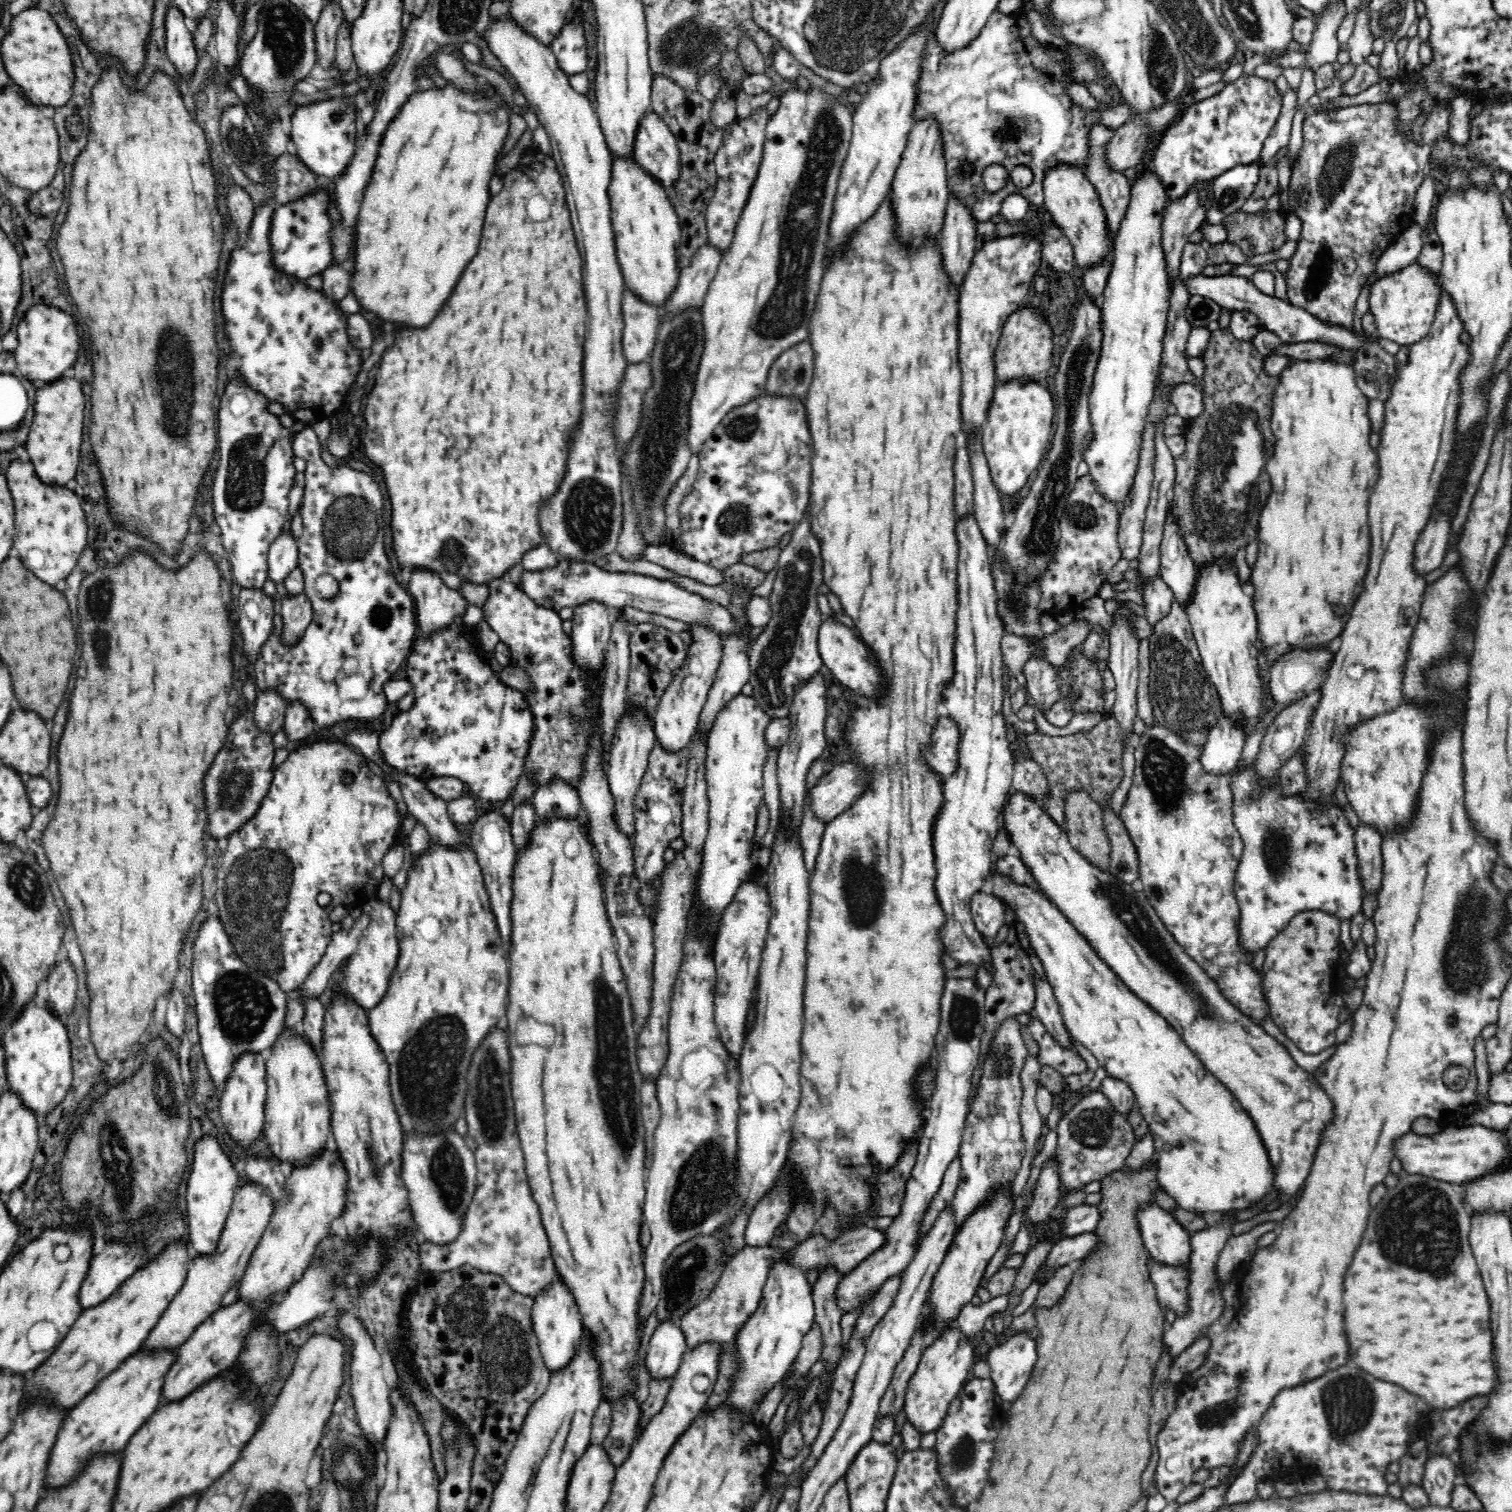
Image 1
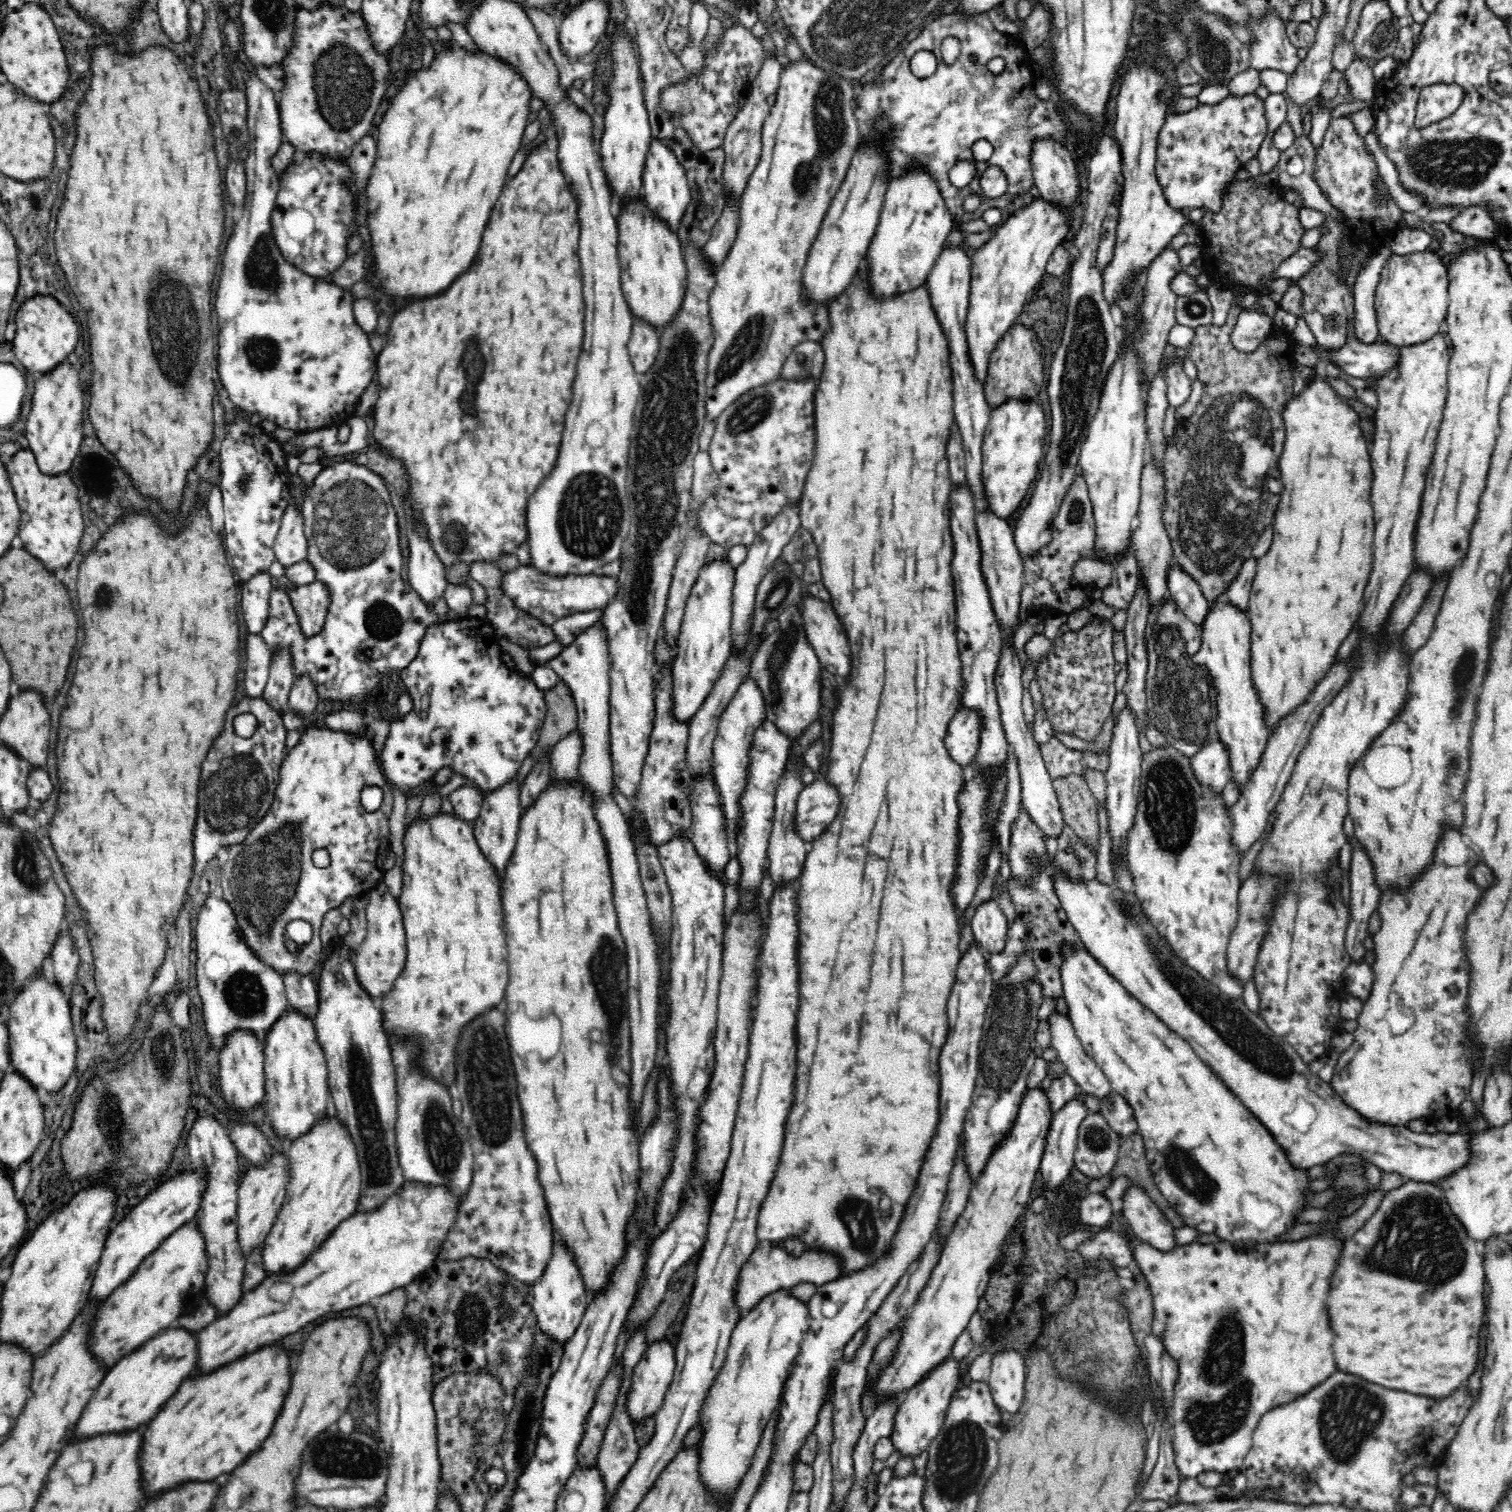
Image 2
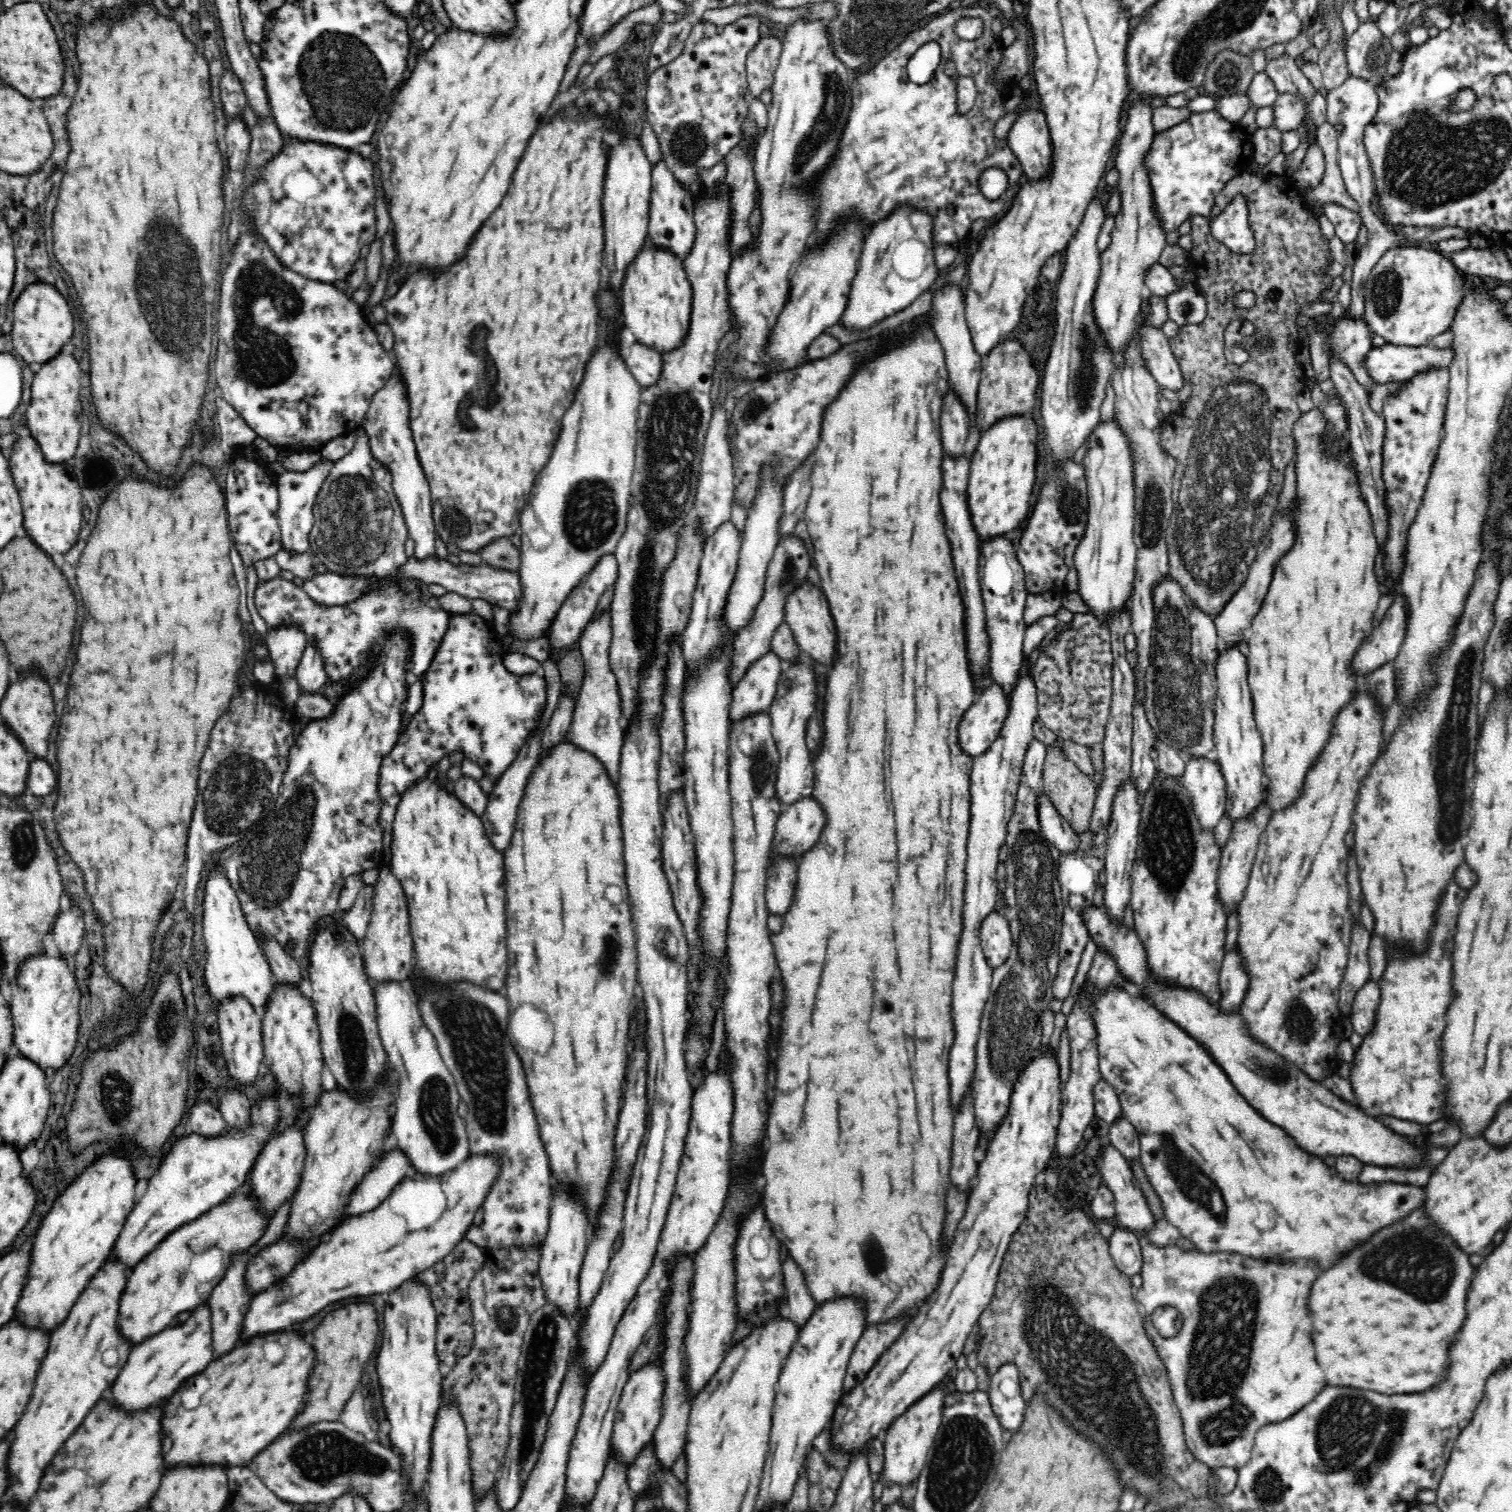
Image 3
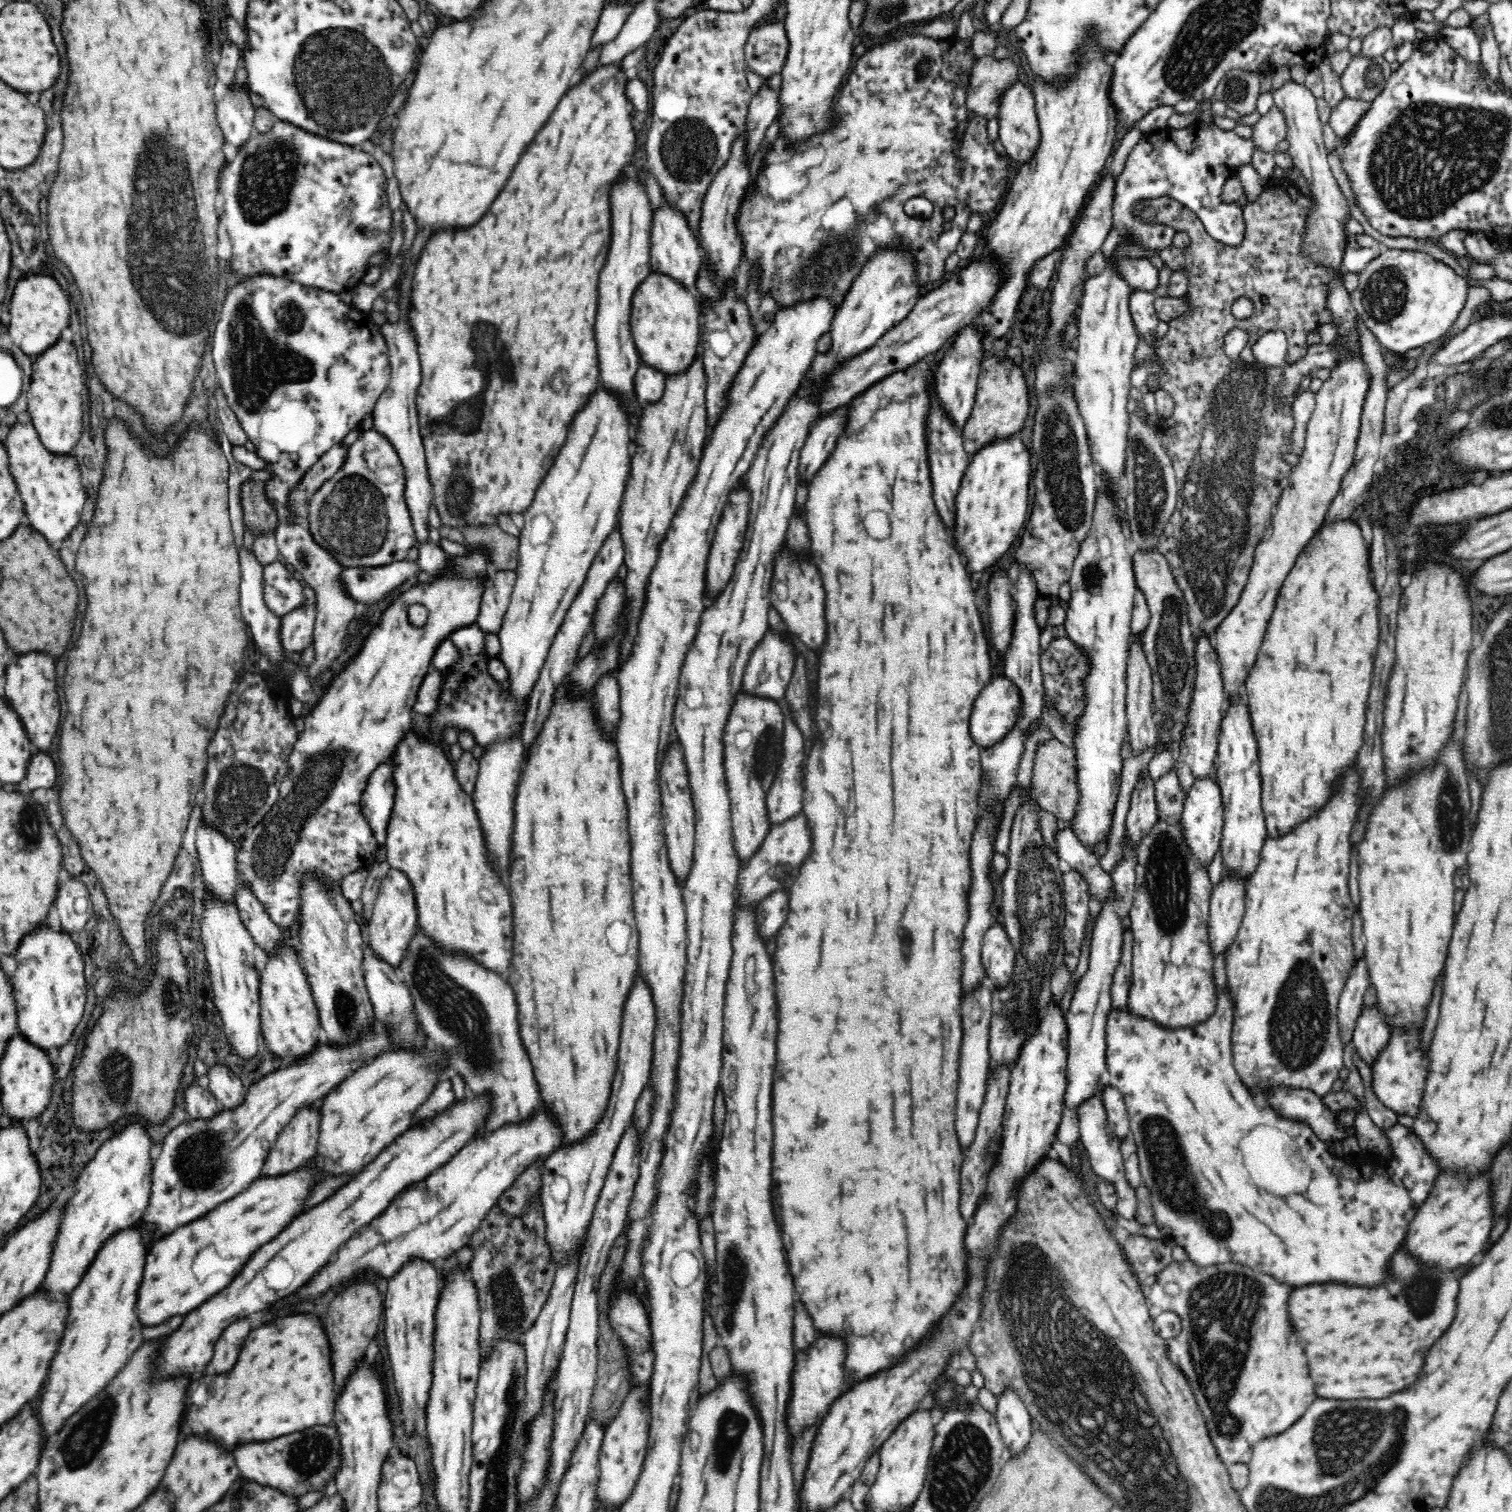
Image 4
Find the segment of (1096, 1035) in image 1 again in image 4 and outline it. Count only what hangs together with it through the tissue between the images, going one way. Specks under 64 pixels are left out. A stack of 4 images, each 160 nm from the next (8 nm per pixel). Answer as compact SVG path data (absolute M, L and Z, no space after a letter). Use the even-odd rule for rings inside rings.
M1226 990L1217 996L1214 1014L1206 1022L1195 1027L1166 1029L1154 1023L1154 1021L1134 1017L1126 1008L1120 1011L1111 1009L1107 1018L1106 1056L1107 1070L1110 1072L1109 1084L1116 1087L1123 1096L1129 1114L1132 1140L1136 1144L1137 1156L1140 1158L1138 1164L1141 1180L1143 1185L1150 1190L1150 1200L1152 1200L1150 1205L1152 1205L1154 1218L1156 1218L1155 1225L1162 1238L1170 1240L1175 1248L1182 1248L1187 1258L1198 1267L1206 1268L1221 1265L1224 1262L1244 1264L1248 1268L1256 1268L1256 1270L1260 1270L1260 1272L1264 1272L1268 1276L1274 1276L1278 1282L1284 1282L1284 1284L1290 1284L1290 1286L1324 1284L1324 1282L1344 1282L1344 1284L1350 1284L1350 1286L1380 1286L1382 1282L1388 1280L1388 1264L1390 1264L1392 1257L1398 1254L1410 1222L1413 1221L1418 1209L1429 1197L1432 1187L1435 1186L1438 1172L1440 1172L1438 1163L1430 1157L1430 1153L1427 1153L1424 1149L1422 1141L1414 1136L1411 1128L1396 1123L1395 1126L1383 1132L1390 1144L1390 1156L1382 1158L1382 1161L1378 1163L1380 1165L1380 1174L1372 1172L1372 1180L1364 1180L1364 1176L1356 1168L1357 1162L1348 1161L1344 1157L1332 1154L1326 1145L1326 1141L1318 1138L1318 1135L1310 1128L1310 1124L1284 1118L1270 1105L1266 1107L1255 1105L1252 1094L1248 1092L1248 1089L1244 1088L1244 1083L1240 1082L1237 1070L1233 1065L1233 1050L1231 1047L1233 1018L1234 1005L1232 1005L1230 995L1226 993ZM1256 1126L1268 1126L1270 1130L1278 1130L1278 1134L1272 1132L1274 1140L1278 1140L1278 1144L1282 1144L1284 1140L1296 1141L1296 1150L1284 1150L1282 1146L1274 1146L1270 1150L1270 1154L1266 1154L1266 1182L1252 1182L1252 1174L1248 1172L1244 1156L1242 1156L1246 1152L1254 1154L1256 1150L1260 1150L1258 1146L1262 1144L1262 1138L1246 1138L1252 1132L1252 1128L1256 1128ZM1242 1140L1246 1140L1246 1144L1252 1144L1250 1148L1244 1148L1246 1152L1242 1152Z

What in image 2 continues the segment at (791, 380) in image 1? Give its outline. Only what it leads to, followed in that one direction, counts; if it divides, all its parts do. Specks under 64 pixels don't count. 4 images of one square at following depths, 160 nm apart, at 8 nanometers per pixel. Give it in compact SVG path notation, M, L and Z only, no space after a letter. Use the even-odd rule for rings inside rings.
M804 341L797 344L786 359L781 370L782 378L802 378L813 376L820 378L825 363L825 354L821 343Z

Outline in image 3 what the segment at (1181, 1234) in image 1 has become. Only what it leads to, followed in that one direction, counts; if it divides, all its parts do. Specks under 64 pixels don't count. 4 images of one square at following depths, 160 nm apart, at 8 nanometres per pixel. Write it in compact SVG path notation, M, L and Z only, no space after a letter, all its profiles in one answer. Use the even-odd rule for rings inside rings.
M1108 1140L1103 1144L1099 1159L1098 1172L1115 1200L1115 1217L1136 1233L1152 1228L1154 1217L1128 1161Z

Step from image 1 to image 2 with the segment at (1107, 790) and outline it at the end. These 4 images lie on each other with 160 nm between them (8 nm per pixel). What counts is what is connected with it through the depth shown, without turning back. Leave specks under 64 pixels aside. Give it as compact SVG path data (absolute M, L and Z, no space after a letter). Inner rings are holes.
M1056 737L1042 746L1041 753L1046 770L1052 778L1072 773L1082 775L1084 768L1095 768L1104 773L1108 768L1109 756L1106 754L1068 749Z

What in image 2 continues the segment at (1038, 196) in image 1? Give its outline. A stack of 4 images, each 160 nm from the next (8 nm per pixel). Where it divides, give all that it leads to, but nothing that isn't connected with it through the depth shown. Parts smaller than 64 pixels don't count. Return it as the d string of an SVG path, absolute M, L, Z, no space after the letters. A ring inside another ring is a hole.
M960 12L942 16L942 18L938 18L938 20L934 20L928 26L923 27L902 50L898 51L898 54L894 55L894 58L891 58L890 62L878 74L880 82L869 78L866 82L853 84L854 117L856 117L855 121L858 125L858 134L861 135L860 145L864 143L864 145L880 145L882 147L882 153L889 161L889 184L890 181L904 176L908 170L916 170L916 168L926 170L931 178L936 181L946 208L952 215L955 228L959 228L959 225L963 223L982 218L982 214L988 209L1004 208L1004 206L1008 206L1008 200L1012 194L1020 194L1020 192L1032 188L1032 184L1034 184L1030 169L1032 142L1036 138L1053 138L1058 142L1072 140L1073 127L1070 122L1066 123L1066 115L1060 114L1060 109L1056 108L1049 99L1042 102L1034 95L1034 83L1037 78L1034 77L1030 66L1032 66L1032 58L1022 49L1022 42L1014 36L999 33L984 12L978 12L976 18L970 18L970 20L962 20ZM947 36L956 36L961 44L961 53L951 66L947 66L942 61L940 54L940 45ZM919 50L933 52L938 61L936 72L925 79L916 78L910 70L910 60ZM970 54L972 56L976 54L978 59L975 63L970 61ZM998 56L1004 58L1005 70L1001 74L994 75L990 73L986 64ZM880 121L884 121L890 127L890 132L886 138L873 138ZM980 138L990 141L994 147L992 158L988 162L973 160L972 144ZM958 162L973 162L977 171L975 180L964 188L956 188L952 185L948 175L948 172ZM988 166L1000 167L1008 177L1008 192L1000 198L986 198L981 192L978 180ZM973 195L980 197L980 207L974 211L966 211L963 208L964 202L967 197Z

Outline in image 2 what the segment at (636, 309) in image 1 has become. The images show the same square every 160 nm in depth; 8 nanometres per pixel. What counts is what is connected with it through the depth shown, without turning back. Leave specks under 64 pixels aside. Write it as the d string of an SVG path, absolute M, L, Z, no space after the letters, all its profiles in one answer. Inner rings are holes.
M634 318L627 351L634 370L638 374L644 374L656 362L659 353L659 332L642 319Z

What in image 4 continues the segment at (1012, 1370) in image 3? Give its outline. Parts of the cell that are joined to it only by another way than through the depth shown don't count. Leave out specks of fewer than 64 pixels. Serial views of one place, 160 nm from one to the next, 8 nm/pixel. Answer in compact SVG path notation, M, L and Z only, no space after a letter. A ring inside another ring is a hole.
M1006 1390L997 1398L996 1420L999 1426L1002 1440L1006 1448L1012 1452L1012 1456L1018 1456L1024 1452L1024 1448L1030 1442L1030 1414L1026 1406L1020 1402L1020 1397L1012 1390Z

